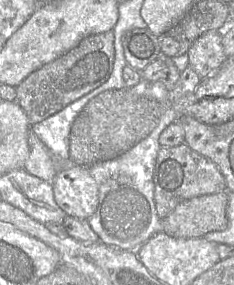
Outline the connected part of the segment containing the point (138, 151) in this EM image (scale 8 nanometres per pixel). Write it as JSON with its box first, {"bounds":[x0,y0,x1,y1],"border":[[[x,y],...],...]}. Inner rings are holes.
{"bounds":[87,107,179,251],"border":[[[165,107],[158,125],[142,141],[119,157],[87,166],[99,190],[99,203],[95,213],[87,220],[104,244],[123,250],[136,251],[153,235],[161,231],[162,220],[154,201],[154,169],[161,149],[160,134],[179,120],[172,107]]]}

